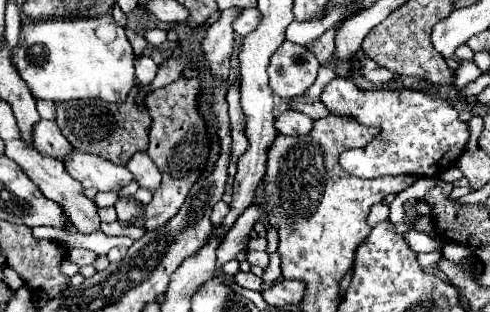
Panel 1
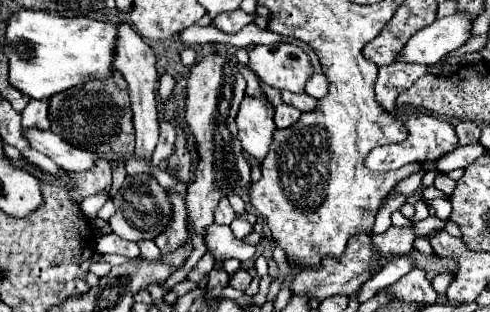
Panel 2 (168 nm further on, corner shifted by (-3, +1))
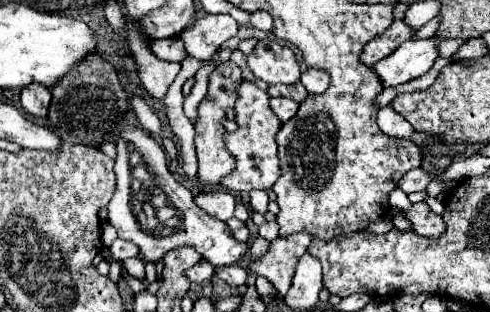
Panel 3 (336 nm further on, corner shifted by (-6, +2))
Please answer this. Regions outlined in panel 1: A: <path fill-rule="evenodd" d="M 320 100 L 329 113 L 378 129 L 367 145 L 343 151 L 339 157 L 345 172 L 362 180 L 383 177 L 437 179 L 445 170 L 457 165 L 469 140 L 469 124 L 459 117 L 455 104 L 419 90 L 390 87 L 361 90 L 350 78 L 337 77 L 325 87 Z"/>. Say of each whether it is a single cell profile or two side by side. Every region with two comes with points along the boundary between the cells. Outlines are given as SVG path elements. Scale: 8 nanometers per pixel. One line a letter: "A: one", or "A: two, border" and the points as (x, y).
A: one

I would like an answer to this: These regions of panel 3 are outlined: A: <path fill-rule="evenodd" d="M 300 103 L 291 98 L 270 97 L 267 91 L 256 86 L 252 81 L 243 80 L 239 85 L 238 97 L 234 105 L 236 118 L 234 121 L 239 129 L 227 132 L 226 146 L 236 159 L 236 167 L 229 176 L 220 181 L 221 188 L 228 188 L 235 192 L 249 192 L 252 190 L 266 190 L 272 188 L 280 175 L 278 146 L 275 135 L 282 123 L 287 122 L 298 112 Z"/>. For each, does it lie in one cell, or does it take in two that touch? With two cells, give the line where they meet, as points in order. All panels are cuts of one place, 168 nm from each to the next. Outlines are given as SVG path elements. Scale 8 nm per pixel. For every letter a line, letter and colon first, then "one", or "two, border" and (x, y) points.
A: two, border (270, 97), (269, 107), (282, 122)

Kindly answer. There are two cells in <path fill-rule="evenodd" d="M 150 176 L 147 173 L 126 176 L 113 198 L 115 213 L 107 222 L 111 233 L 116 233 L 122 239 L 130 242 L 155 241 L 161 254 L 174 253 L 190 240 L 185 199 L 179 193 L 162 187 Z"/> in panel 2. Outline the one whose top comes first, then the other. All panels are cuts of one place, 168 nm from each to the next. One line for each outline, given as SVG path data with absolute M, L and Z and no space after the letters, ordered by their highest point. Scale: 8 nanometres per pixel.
M147 173L126 176L126 180L113 198L115 213L107 220L112 229L111 233L116 233L118 237L130 242L137 242L155 241L161 233L167 232L167 227L172 222L173 203L168 190L150 176Z
M168 190L173 203L173 217L167 232L161 233L155 240L161 254L166 255L176 252L190 240L190 227L185 199L173 190Z

